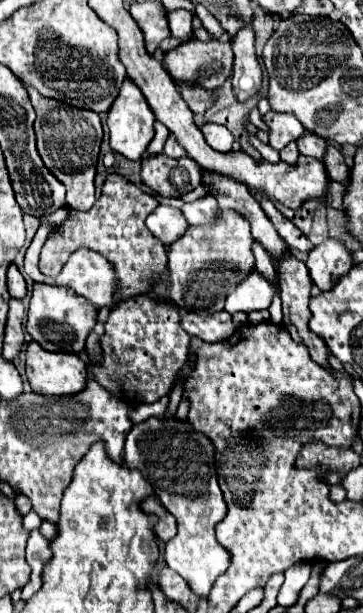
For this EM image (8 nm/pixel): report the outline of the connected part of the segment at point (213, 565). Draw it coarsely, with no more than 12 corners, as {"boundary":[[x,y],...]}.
{"boundary":[[154,416],[124,444],[178,520],[166,564],[208,596],[230,564],[212,442]]}

